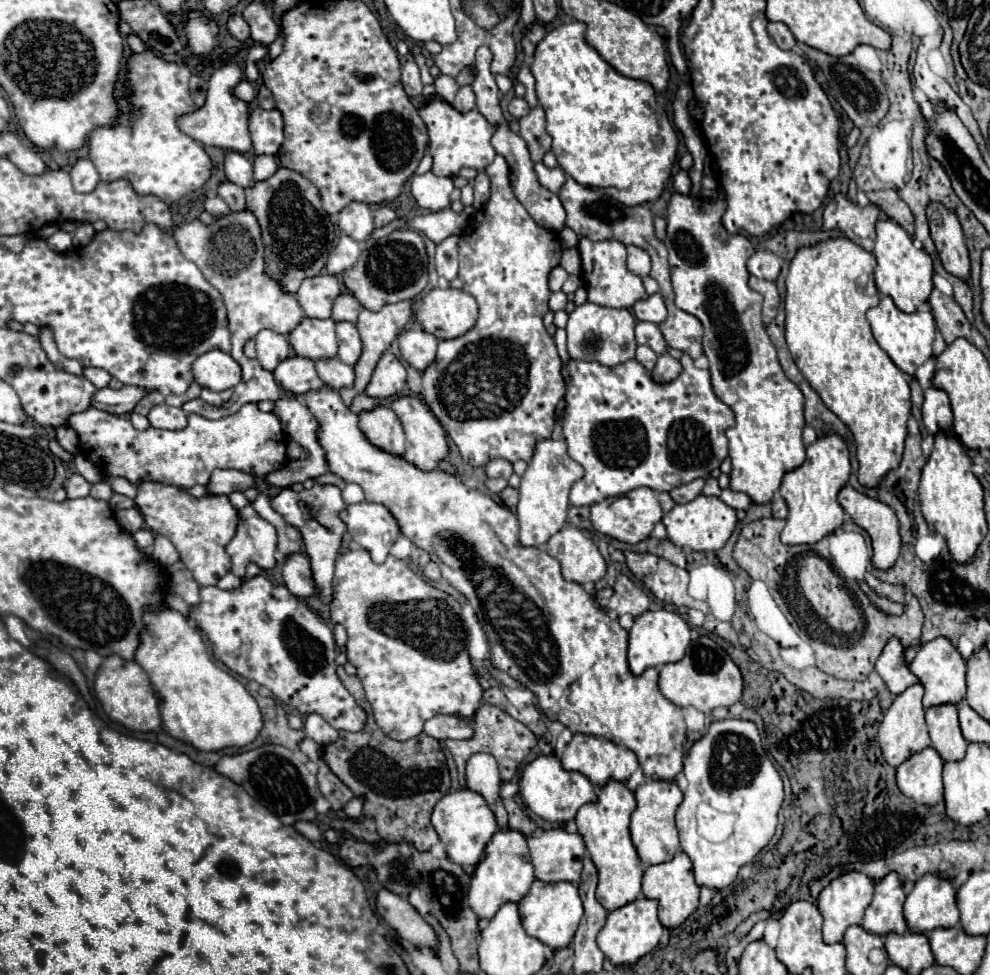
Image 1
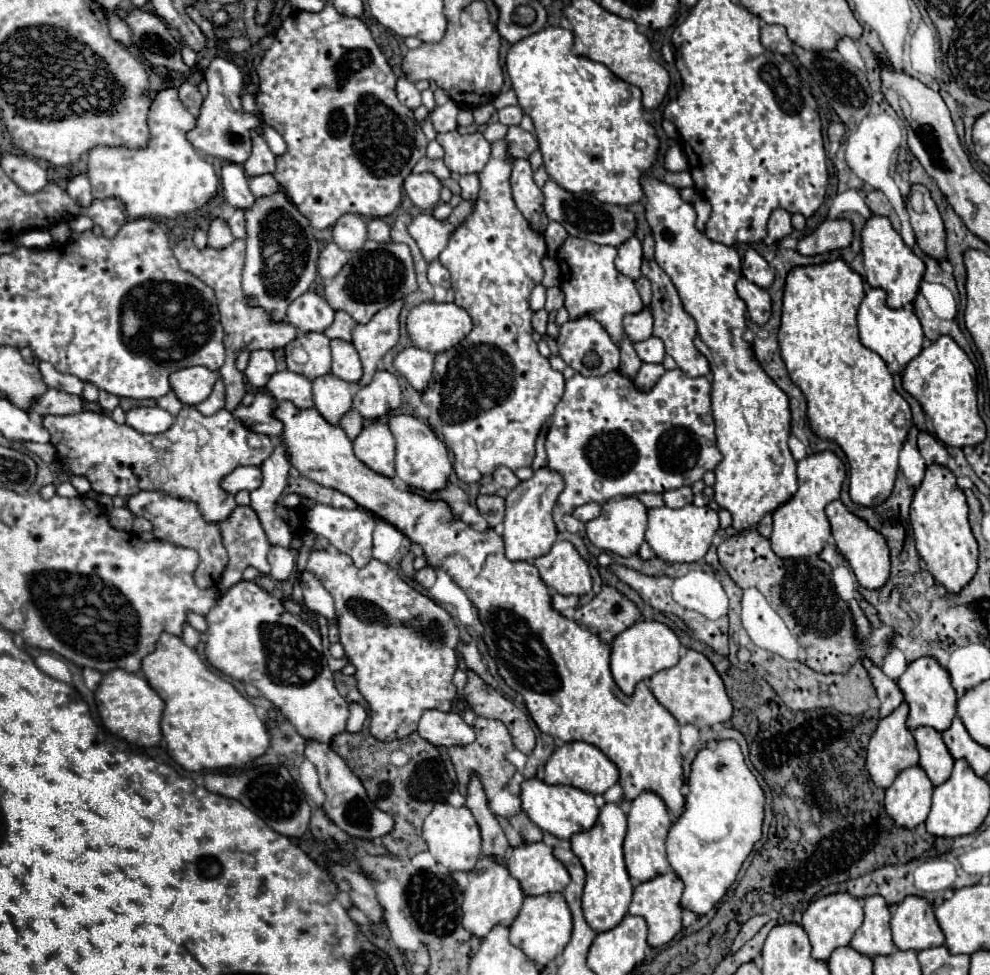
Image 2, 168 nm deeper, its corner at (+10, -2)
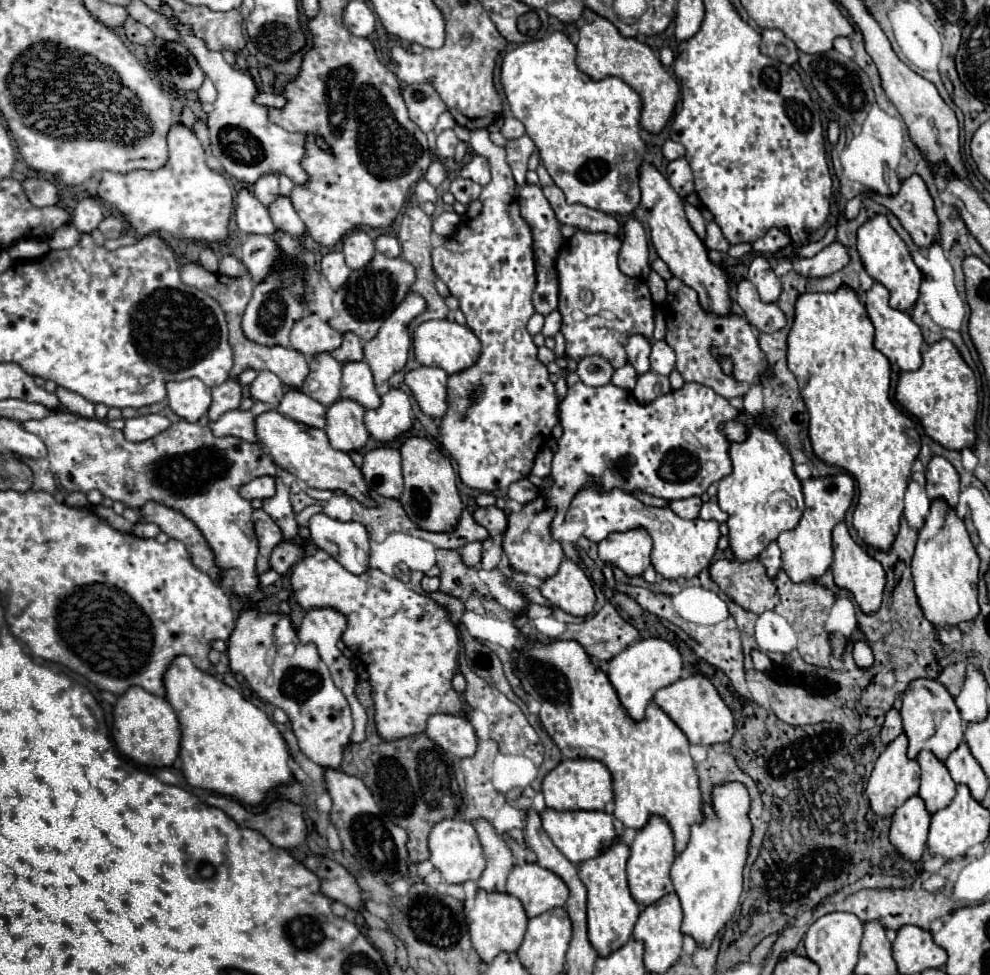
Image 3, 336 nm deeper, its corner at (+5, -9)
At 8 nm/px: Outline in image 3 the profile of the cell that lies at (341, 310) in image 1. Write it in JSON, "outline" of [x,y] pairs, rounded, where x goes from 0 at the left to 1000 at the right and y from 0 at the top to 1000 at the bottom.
{"outline":[[[348,342],[344,356],[338,358],[334,364],[344,374],[355,372],[355,370],[367,370],[367,350],[361,344],[357,344],[357,342]]]}

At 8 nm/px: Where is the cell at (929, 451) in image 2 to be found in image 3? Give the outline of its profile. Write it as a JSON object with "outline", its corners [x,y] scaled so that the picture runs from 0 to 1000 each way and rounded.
{"outline":[[[942,469],[936,477],[936,510],[940,514],[953,512],[959,520],[967,518],[969,487],[965,479],[953,469]]]}

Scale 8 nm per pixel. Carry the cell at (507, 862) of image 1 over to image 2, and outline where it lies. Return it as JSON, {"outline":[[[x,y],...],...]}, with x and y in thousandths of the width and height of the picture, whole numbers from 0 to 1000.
{"outline":[[[485,878],[479,892],[473,894],[473,911],[469,913],[467,925],[467,950],[479,960],[487,962],[501,948],[515,950],[523,939],[529,923],[529,913],[525,905],[511,892],[511,886],[501,884],[499,878]]]}

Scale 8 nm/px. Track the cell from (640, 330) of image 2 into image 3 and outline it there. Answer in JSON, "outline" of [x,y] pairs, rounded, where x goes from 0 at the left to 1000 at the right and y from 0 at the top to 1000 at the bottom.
{"outline":[[[639,344],[633,352],[633,370],[639,374],[643,385],[649,385],[656,381],[656,362],[658,362],[658,352],[649,344]]]}

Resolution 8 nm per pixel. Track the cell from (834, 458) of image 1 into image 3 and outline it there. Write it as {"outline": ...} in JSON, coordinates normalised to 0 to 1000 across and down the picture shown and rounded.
{"outline":[[[849,485],[845,489],[827,489],[827,491],[815,491],[811,495],[811,508],[813,508],[813,524],[807,534],[807,538],[801,545],[791,545],[785,551],[785,559],[789,563],[789,575],[791,586],[797,590],[799,596],[811,598],[827,594],[839,579],[841,563],[839,563],[839,545],[845,536],[854,532],[856,522],[862,514],[862,491],[856,485]]]}

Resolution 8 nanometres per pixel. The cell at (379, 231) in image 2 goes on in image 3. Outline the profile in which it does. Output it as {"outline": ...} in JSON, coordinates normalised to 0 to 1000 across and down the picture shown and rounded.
{"outline":[[[385,241],[379,245],[379,255],[391,264],[405,264],[405,251],[395,241]]]}

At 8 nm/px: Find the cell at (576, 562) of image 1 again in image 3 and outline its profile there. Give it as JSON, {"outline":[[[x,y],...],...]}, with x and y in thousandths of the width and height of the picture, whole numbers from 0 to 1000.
{"outline":[[[571,573],[565,586],[546,598],[546,608],[557,621],[581,633],[593,633],[601,623],[597,596],[577,573]]]}

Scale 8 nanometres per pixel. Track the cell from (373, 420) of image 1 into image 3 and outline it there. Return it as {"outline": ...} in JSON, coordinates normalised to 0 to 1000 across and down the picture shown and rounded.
{"outline":[[[381,458],[369,467],[367,473],[369,495],[387,510],[403,512],[407,504],[405,467],[395,458]]]}

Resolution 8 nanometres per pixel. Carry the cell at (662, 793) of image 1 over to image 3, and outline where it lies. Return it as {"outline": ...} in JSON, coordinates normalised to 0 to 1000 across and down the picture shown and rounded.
{"outline":[[[658,838],[656,844],[643,854],[643,858],[637,867],[635,883],[633,883],[635,914],[645,928],[649,928],[649,930],[660,928],[670,918],[680,916],[680,908],[676,902],[676,891],[678,891],[680,883],[682,883],[682,871],[680,871],[678,848],[668,838]]]}

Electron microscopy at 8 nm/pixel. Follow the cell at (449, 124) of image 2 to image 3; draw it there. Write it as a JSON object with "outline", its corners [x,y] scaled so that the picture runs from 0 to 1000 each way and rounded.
{"outline":[[[452,132],[445,138],[441,138],[439,163],[458,163],[458,157],[460,157],[462,147],[464,147],[464,143],[462,143],[462,138],[460,138],[458,132]]]}

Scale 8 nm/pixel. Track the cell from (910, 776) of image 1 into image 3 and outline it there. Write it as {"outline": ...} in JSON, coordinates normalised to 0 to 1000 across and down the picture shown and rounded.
{"outline":[[[926,815],[914,822],[914,826],[908,828],[902,836],[898,863],[914,883],[926,885],[930,881],[936,865],[938,842],[940,836],[936,834],[934,824]]]}

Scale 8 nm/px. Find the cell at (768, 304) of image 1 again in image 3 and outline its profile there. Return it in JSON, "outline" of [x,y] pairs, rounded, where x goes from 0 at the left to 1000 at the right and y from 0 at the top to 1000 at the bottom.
{"outline":[[[751,286],[744,290],[744,305],[742,309],[751,317],[755,329],[769,342],[783,342],[791,337],[793,323],[783,311],[771,311],[765,303],[765,296],[759,288]]]}

